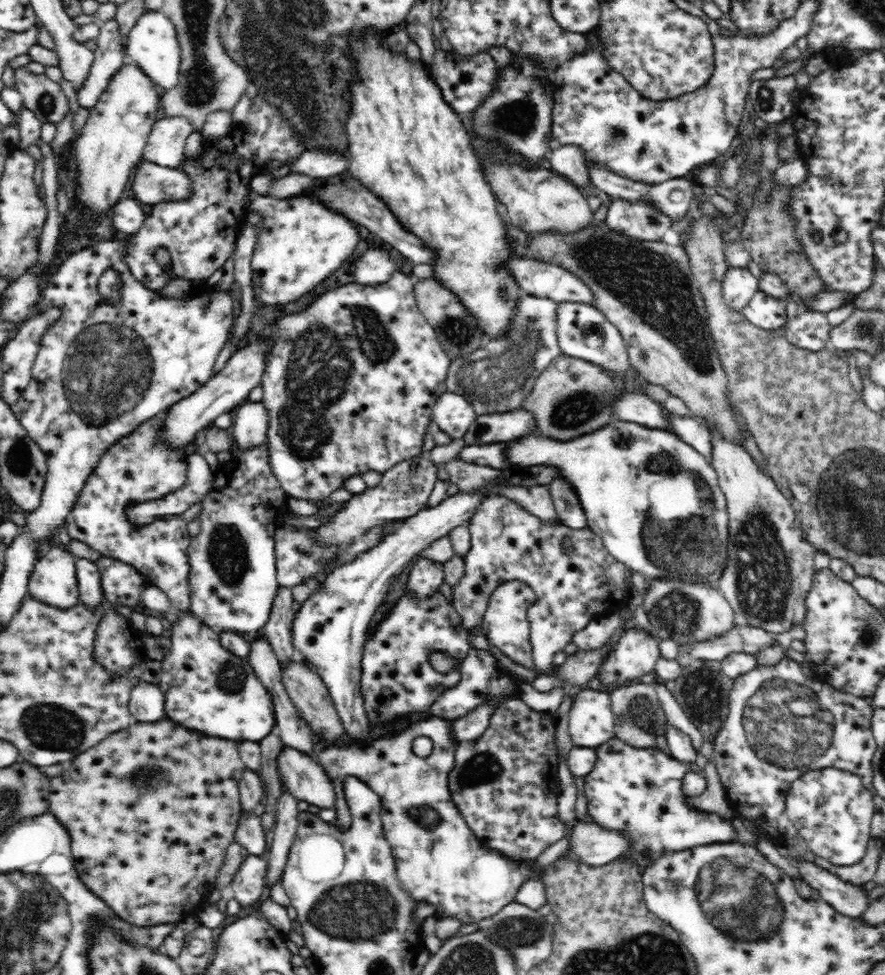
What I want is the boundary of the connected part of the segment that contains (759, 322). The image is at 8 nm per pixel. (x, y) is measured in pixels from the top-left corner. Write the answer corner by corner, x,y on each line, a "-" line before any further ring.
758,290
744,306
742,313
752,325
758,328
768,331
779,330
789,323
786,304
786,300
770,297

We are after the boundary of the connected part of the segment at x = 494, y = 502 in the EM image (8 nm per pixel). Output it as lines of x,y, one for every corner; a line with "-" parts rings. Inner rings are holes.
500,494
484,495
482,502
478,504
478,510
471,515
466,525
471,534
470,550
463,555
464,576
460,578
458,586
452,586
452,604
462,619
463,627
470,635
474,628
481,626
490,595
500,584
511,579
525,582
537,596
536,602
527,611
527,618
530,621
529,641
533,650
533,668
542,674
549,673
554,668
554,654
573,642
573,634
586,628
590,620
617,614
629,606
630,587
627,584
632,570
615,560
604,546
602,538
588,526
573,529
562,522
555,525
546,524
530,514
521,504
-
564,539
570,539
572,542
572,552
568,554
565,554
561,545

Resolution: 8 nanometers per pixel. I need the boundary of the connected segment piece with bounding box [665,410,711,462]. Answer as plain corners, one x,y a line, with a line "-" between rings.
668,410
665,414
668,414
669,417
669,428
671,428
669,431
682,439
682,442
688,442
690,446
694,447
694,450
704,454
710,462
710,433
707,432
706,427
702,426
702,423
698,423
699,419
692,415
674,416

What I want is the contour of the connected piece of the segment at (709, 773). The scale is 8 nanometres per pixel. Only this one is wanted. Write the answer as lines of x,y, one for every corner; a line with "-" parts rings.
702,760
699,769
706,779
706,790
700,796
686,797
686,803
699,811
716,814
724,820
732,821
735,816
734,811
729,806
714,761

